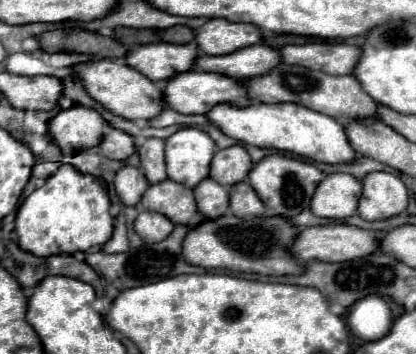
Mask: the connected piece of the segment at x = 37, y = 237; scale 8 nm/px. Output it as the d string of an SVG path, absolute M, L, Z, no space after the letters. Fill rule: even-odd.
M60 165L40 189L22 201L16 213L18 245L36 257L88 251L94 245L104 245L114 229L114 219L108 209L110 199L96 177L82 175L72 165Z

